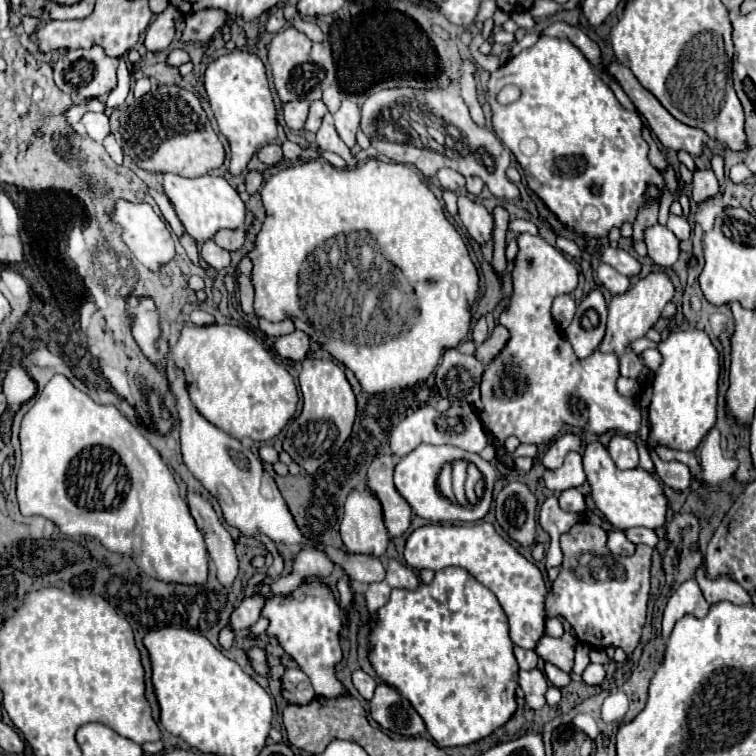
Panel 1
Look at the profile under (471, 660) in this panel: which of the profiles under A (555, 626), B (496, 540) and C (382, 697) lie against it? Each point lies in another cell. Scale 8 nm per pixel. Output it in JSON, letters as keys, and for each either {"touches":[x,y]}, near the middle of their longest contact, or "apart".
{"A":"apart","B":{"touches":[490,590]},"C":{"touches":[409,703]}}

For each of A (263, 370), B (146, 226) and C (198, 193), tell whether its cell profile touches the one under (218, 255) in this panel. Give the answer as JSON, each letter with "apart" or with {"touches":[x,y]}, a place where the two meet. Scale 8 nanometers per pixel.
{"A":"apart","B":"apart","C":{"touches":[206,241]}}

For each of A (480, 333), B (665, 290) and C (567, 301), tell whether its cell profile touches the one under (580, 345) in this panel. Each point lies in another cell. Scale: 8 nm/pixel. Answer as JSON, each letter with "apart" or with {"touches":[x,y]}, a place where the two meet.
{"A":"apart","B":{"touches":[606,326]},"C":{"touches":[573,317]}}

